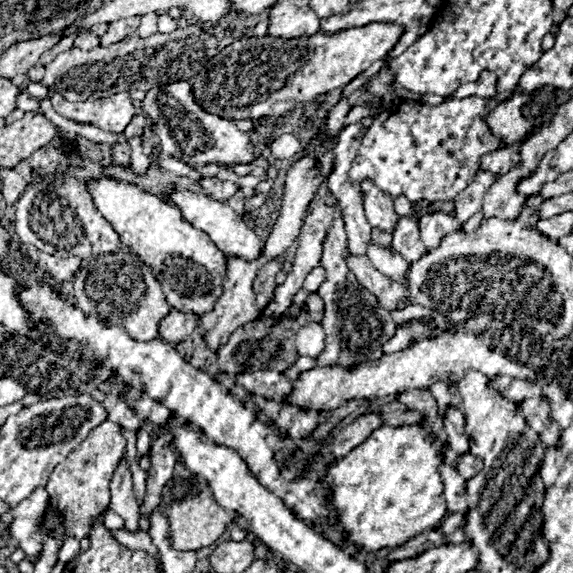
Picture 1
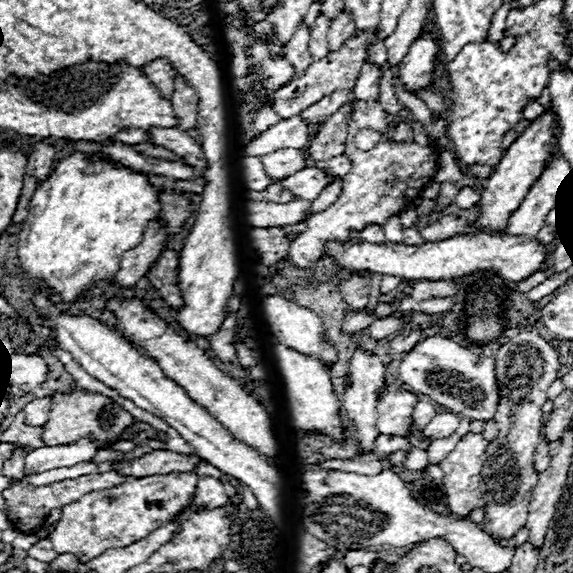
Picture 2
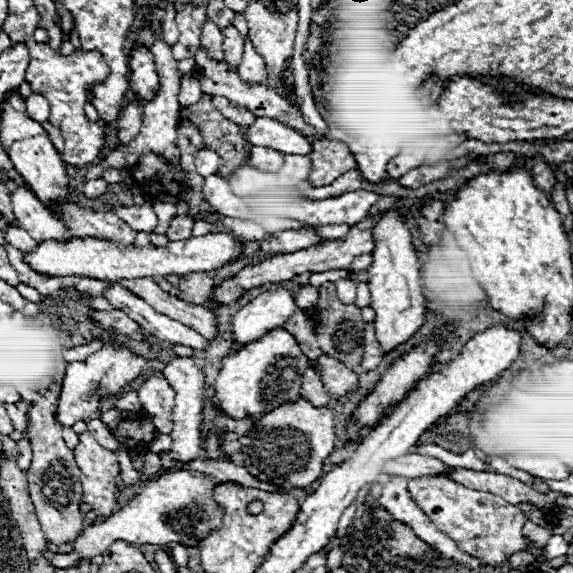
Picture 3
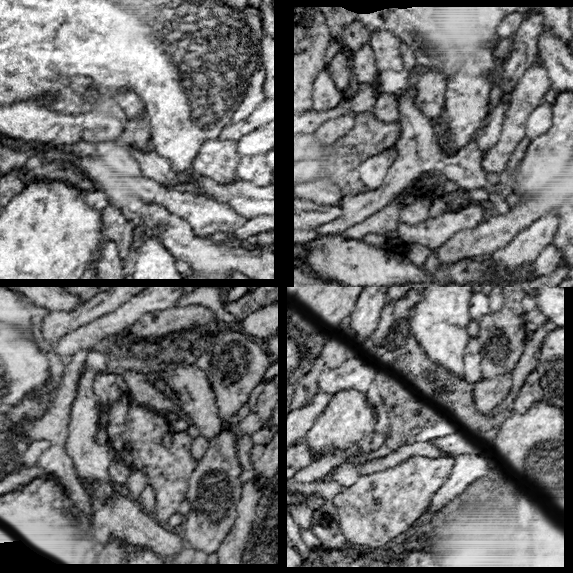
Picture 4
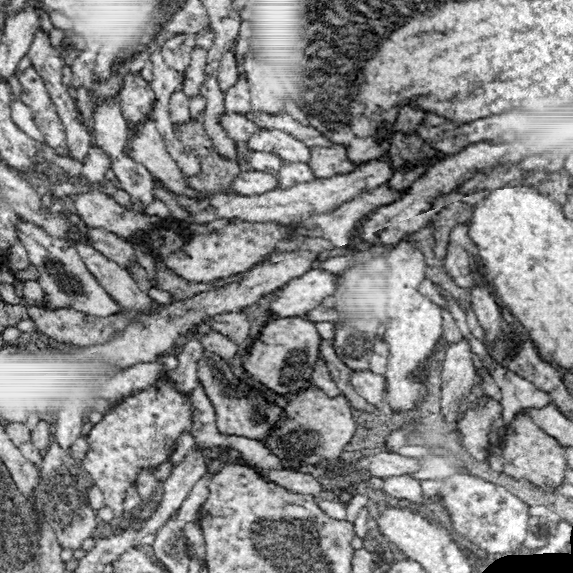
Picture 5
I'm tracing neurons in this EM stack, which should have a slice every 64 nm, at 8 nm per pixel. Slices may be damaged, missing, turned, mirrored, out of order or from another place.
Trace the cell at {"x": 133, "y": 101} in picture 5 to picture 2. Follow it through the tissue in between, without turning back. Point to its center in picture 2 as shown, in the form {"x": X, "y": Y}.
{"x": 417, "y": 68}

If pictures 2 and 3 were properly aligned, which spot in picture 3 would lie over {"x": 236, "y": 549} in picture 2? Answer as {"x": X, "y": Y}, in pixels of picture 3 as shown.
{"x": 374, "y": 552}

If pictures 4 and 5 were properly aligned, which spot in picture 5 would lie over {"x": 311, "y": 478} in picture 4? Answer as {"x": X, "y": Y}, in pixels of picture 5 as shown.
{"x": 558, "y": 490}

